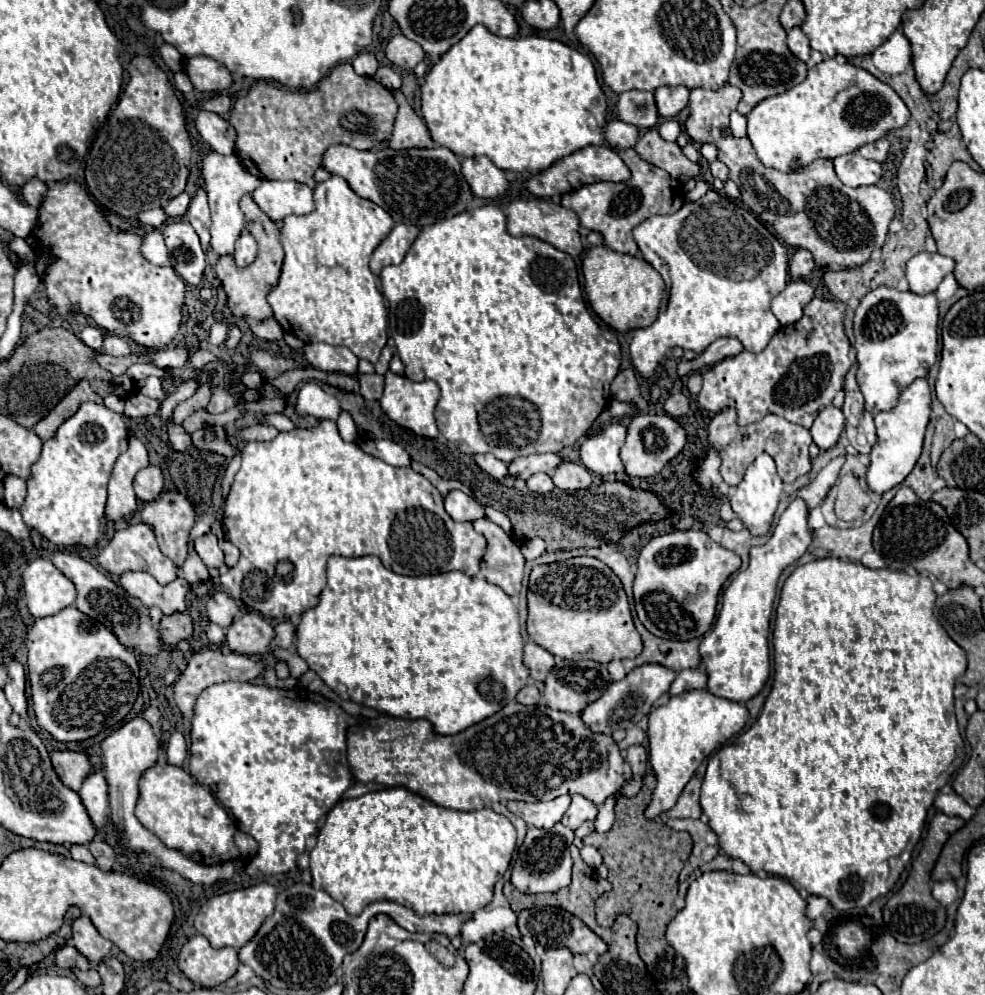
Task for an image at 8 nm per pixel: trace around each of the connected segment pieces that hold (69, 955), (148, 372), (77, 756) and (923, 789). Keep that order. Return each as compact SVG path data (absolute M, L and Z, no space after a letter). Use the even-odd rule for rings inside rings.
M70 942L64 944L62 948L58 948L58 952L56 952L56 964L58 964L60 968L66 968L66 970L70 970L70 968L88 970L88 968L90 968L88 958L84 958L84 956L76 950L76 946L70 944Z
M136 363L131 365L128 370L126 371L126 374L136 382L138 380L142 380L144 378L147 378L149 376L158 376L157 375L157 368L152 367L148 364L140 364Z
M62 750L62 752L50 752L52 766L58 774L58 778L72 790L80 790L84 778L90 774L90 762L82 752L72 752L72 750Z
M822 558L822 560L812 560L808 564L802 564L798 566L784 582L782 586L782 594L780 594L780 604L776 608L776 622L774 622L774 682L772 682L772 690L764 702L764 708L758 716L758 720L752 724L752 728L748 732L744 732L742 736L738 736L738 746L736 746L736 740L730 748L720 748L708 762L708 770L704 774L704 782L702 782L702 794L700 794L700 806L704 810L704 814L708 816L708 824L710 828L716 832L718 840L720 840L720 848L726 852L726 856L730 858L740 858L748 868L760 868L768 874L774 874L774 876L786 876L788 880L794 880L798 886L802 886L808 894L814 894L814 896L824 896L828 898L828 902L838 908L838 910L852 910L852 908L864 908L868 906L874 898L878 896L884 896L898 880L898 876L902 874L904 866L908 864L908 860L912 858L912 852L914 852L914 846L916 842L920 840L920 834L922 834L922 826L924 826L924 820L926 820L926 814L928 814L928 808L932 806L934 802L934 796L938 794L938 786L942 788L948 778L960 768L960 764L964 762L964 742L960 738L960 732L958 732L958 724L956 724L956 716L954 716L954 696L952 696L952 690L954 690L954 682L958 676L962 676L966 672L966 652L946 634L946 630L940 626L940 622L936 620L934 616L934 602L936 602L936 592L932 588L932 580L928 576L921 576L919 573L908 566L906 570L890 570L889 568L880 568L880 570L874 570L874 568L866 568L858 562L844 562L840 558Z

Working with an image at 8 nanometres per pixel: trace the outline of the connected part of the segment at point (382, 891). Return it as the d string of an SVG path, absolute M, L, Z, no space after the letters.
M406 788L376 790L360 798L340 800L326 816L318 832L316 846L310 850L312 884L338 900L348 914L356 916L376 900L392 900L412 908L416 914L474 914L492 900L496 880L508 870L516 848L512 822L490 810L460 812L432 804Z

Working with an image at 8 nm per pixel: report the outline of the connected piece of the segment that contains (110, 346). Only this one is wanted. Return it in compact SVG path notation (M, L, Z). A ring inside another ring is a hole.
M108 334L104 338L104 352L110 354L110 356L128 356L130 354L130 344L128 344L126 338Z

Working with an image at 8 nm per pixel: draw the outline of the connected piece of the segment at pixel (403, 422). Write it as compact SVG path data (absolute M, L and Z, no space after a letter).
M386 372L384 378L386 378L386 386L384 386L380 406L388 414L388 418L394 420L396 424L420 434L420 436L436 438L438 428L436 428L436 420L434 420L434 408L436 408L436 402L440 398L440 388L436 386L436 382L432 382L432 380L414 382L406 376L400 376L394 372Z

